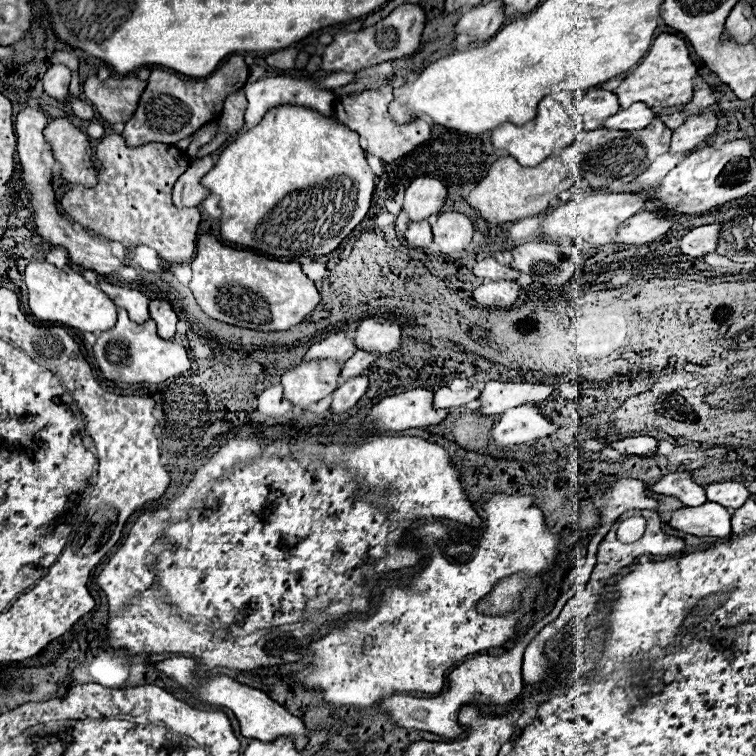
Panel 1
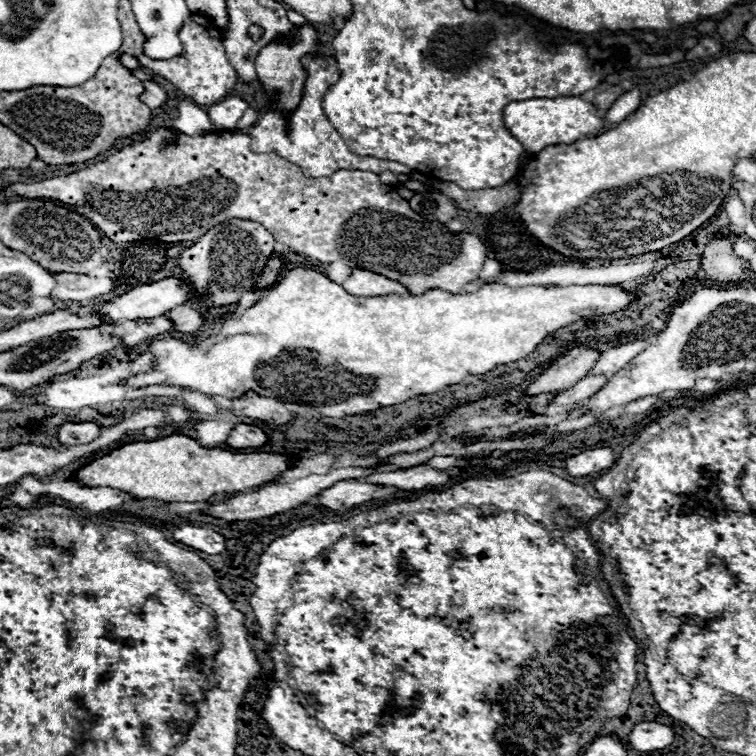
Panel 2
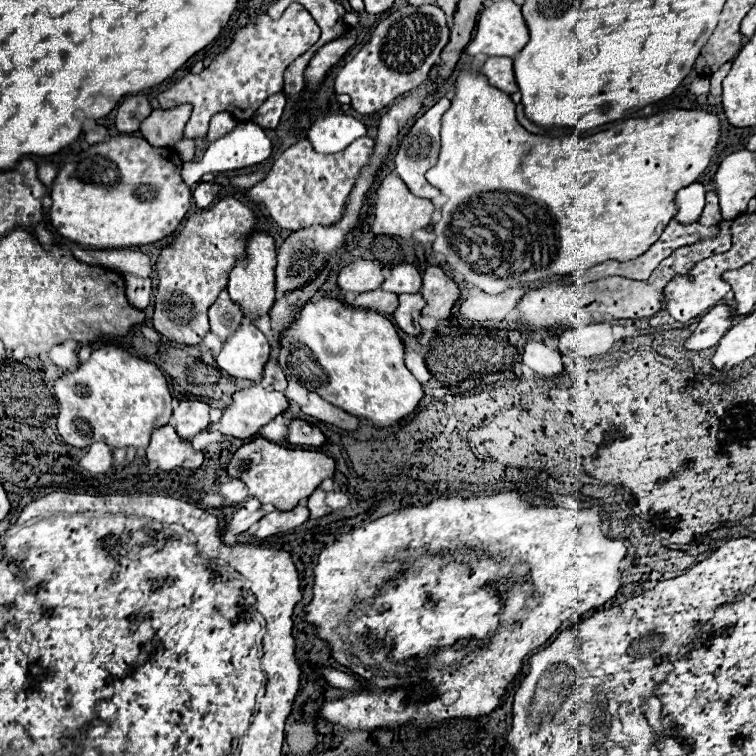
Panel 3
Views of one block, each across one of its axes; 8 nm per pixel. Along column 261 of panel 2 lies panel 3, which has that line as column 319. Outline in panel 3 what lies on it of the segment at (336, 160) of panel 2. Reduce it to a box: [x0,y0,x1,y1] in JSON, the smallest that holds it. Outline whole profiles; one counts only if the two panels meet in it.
[307,114,367,154]

